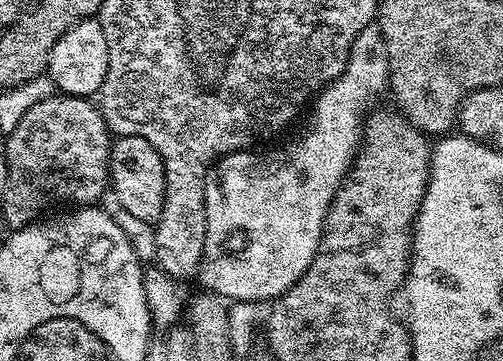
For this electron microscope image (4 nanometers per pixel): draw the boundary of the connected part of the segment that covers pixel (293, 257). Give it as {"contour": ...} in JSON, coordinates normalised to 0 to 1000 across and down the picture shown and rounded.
{"contour":[[[746,61],[722,78],[698,127],[684,199],[620,274],[614,330],[592,382],[553,416],[509,427],[509,413],[471,416],[433,438],[408,485],[408,662],[400,740],[388,762],[410,806],[465,837],[543,837],[569,814],[610,753],[638,673],[638,634],[658,554],[678,515],[716,404],[724,330],[736,283],[763,263],[771,241],[773,169],[767,114]]]}

